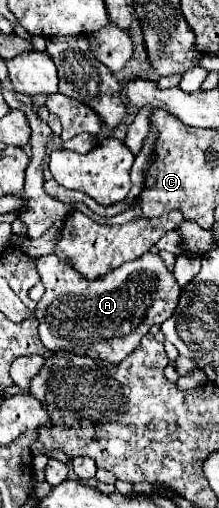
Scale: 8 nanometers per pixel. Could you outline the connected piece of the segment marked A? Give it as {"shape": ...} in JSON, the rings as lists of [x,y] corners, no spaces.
{"shape":[[[54,253],[36,259],[36,269],[46,287],[44,297],[36,305],[38,333],[44,347],[52,353],[70,351],[92,359],[102,359],[118,365],[126,359],[150,331],[152,325],[162,325],[178,305],[180,287],[174,275],[166,269],[160,255],[146,253],[122,267],[110,271],[102,279],[88,281],[78,271],[60,263]]]}

